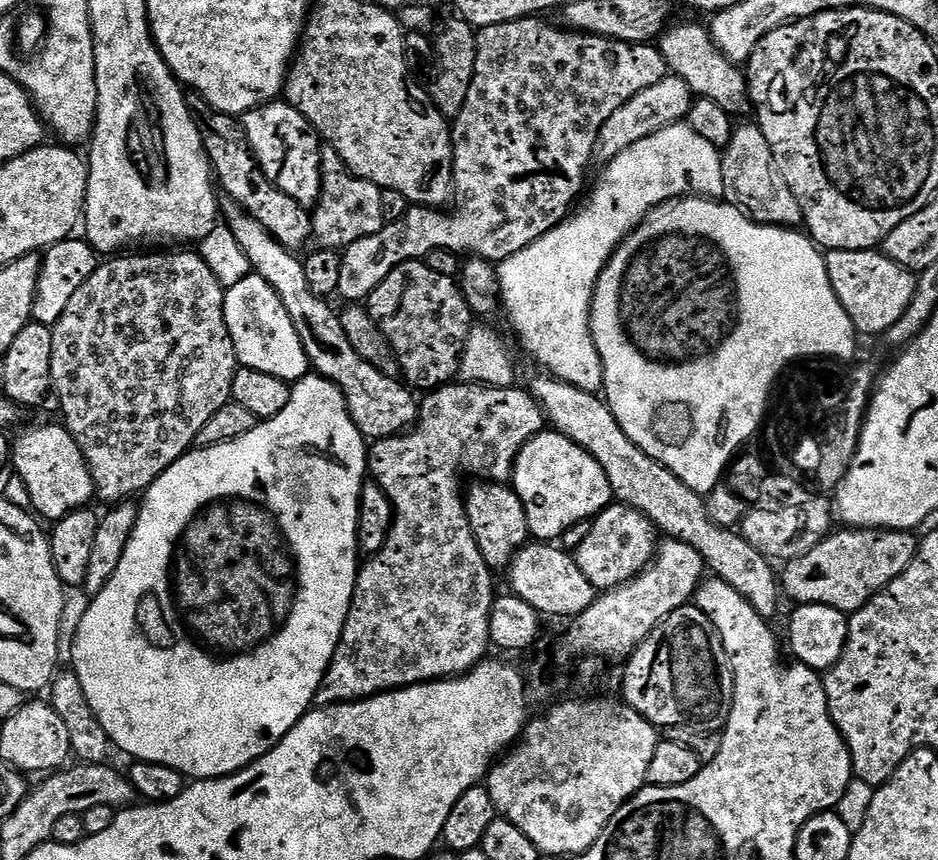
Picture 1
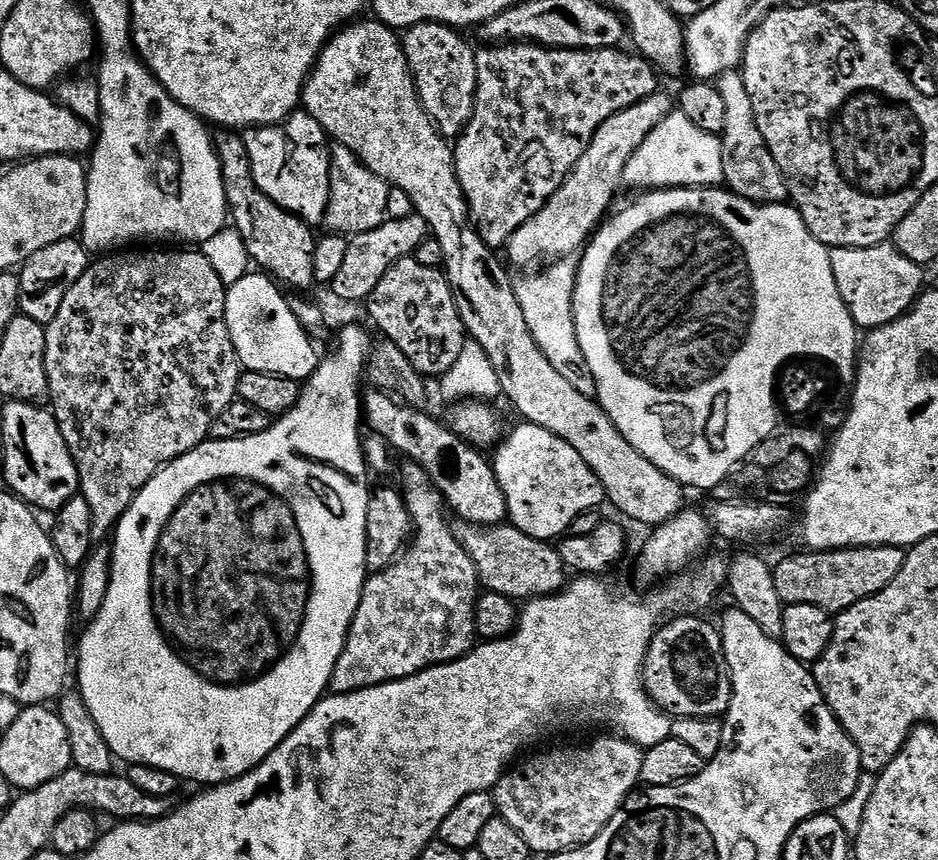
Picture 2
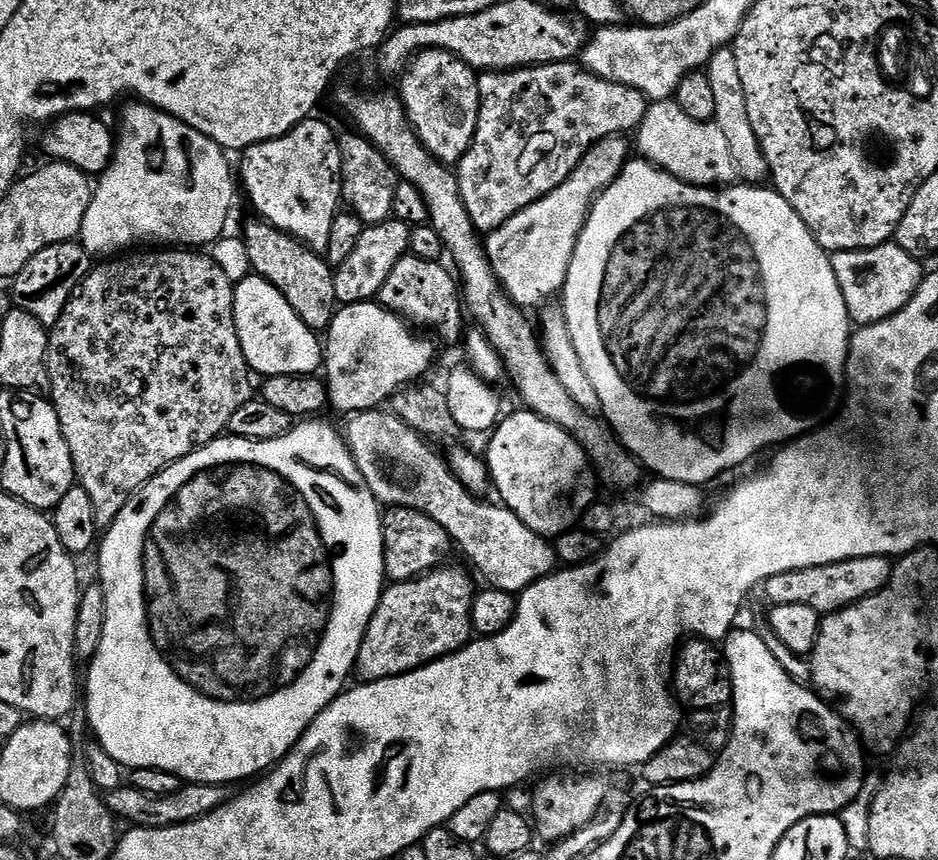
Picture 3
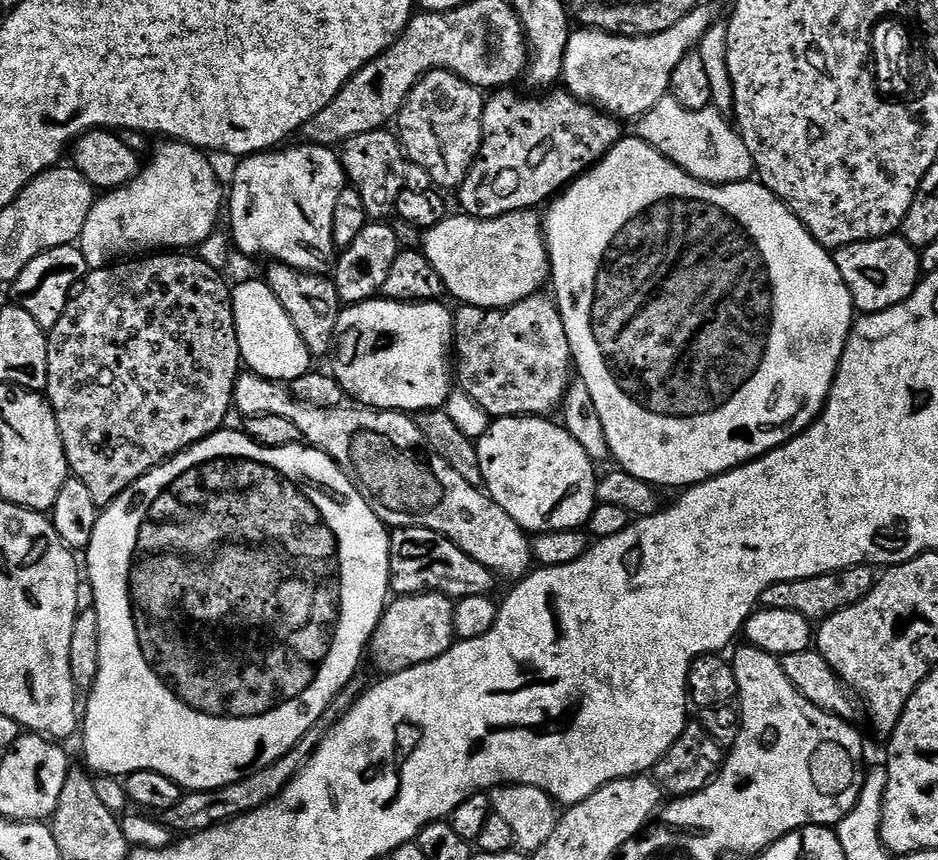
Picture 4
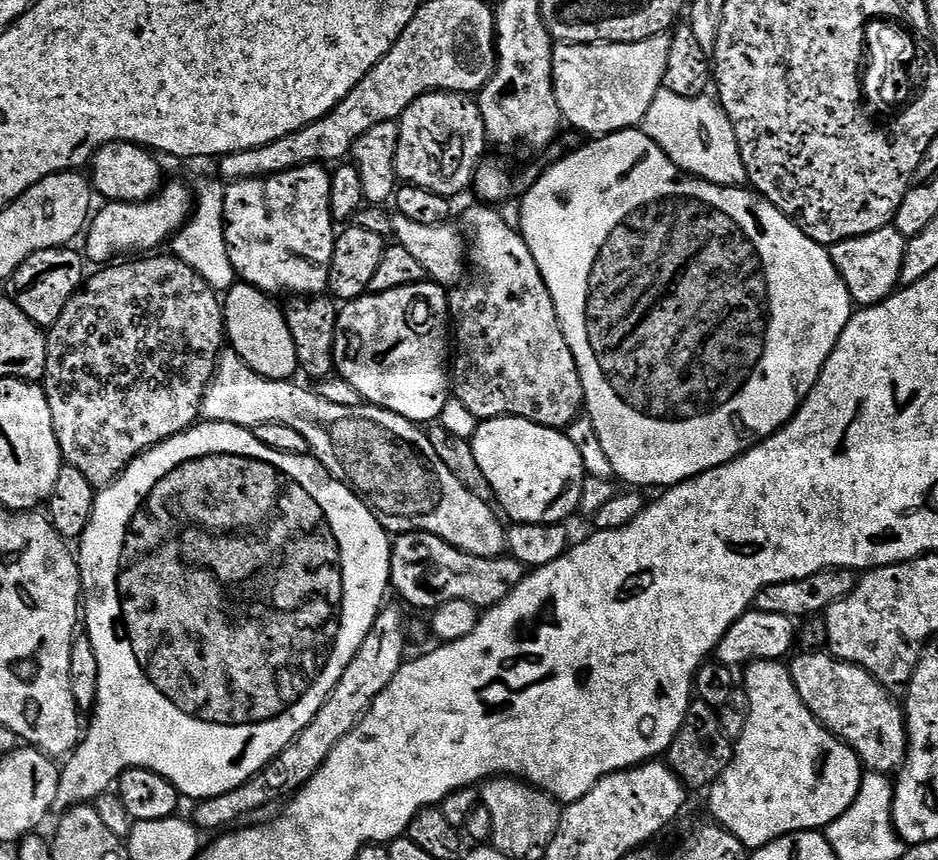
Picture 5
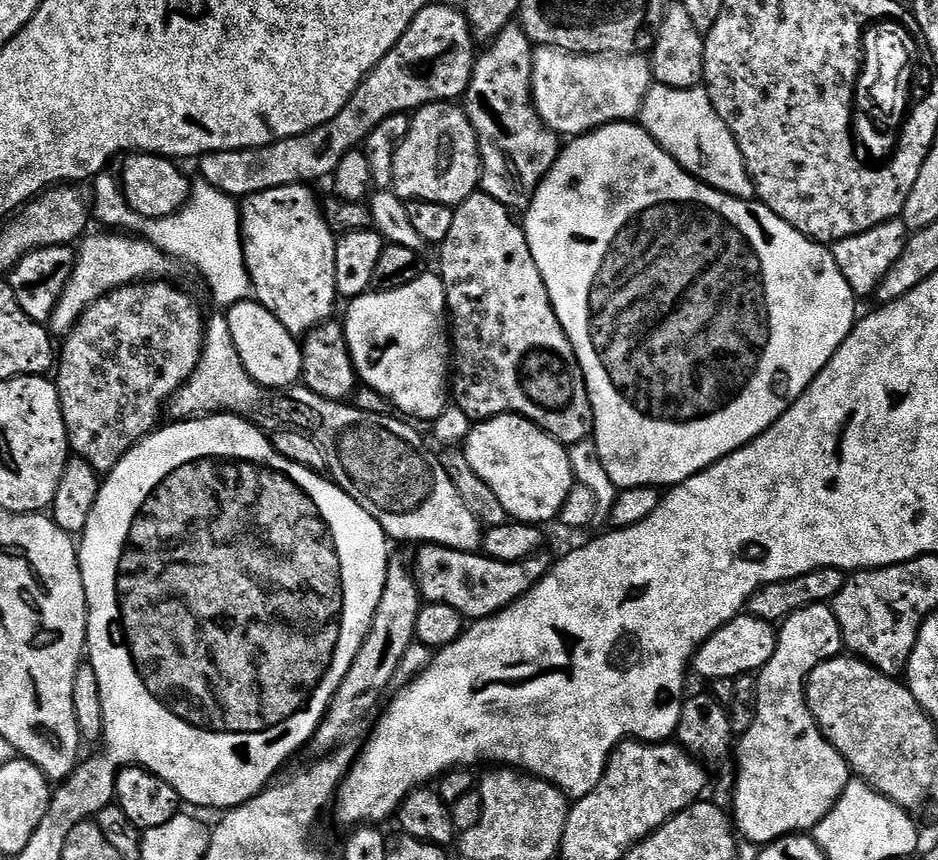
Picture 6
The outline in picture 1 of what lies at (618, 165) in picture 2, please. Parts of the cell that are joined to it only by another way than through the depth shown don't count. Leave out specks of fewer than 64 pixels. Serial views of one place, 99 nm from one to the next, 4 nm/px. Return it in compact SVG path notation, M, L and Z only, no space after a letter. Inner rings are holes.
M671 74L664 76L662 82L654 82L654 86L646 86L638 94L634 94L634 98L630 98L630 102L618 106L618 110L614 110L614 114L610 114L610 118L606 118L606 122L598 134L595 159L600 162L613 160L634 142L640 142L642 138L654 134L658 130L669 128L671 124L687 121L693 99L690 86L686 86L686 82L682 82L682 78Z

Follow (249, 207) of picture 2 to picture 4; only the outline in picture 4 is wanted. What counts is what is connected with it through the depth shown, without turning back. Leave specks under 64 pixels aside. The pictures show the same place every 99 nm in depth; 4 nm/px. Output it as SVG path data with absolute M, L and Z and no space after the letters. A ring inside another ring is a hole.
M275 262L269 263L267 266L269 268L266 282L270 286L274 298L278 298L278 302L282 302L282 310L286 310L286 314L290 314L290 322L294 322L294 330L298 330L302 342L306 342L313 357L327 357L332 350L334 326L342 311L335 279L324 274L300 272L296 268Z

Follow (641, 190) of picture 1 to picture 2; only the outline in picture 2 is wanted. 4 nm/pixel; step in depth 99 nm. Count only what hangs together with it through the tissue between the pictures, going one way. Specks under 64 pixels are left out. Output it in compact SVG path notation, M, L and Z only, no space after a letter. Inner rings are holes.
M679 110L672 113L634 150L630 162L626 162L623 183L636 190L658 188L714 188L724 184L724 163L722 162L722 140L706 130L698 130L686 114ZM572 258L549 263L543 270L529 275L532 276L529 280L517 279L516 293L522 314L526 314L526 326L530 326L530 334L534 334L534 342L538 342L542 354L550 358L550 366L554 366L554 370L558 370L558 374L562 374L562 378L566 378L566 382L578 390L578 394L595 397L594 374L586 362L586 354L582 354L582 346L578 346L572 309L577 269L577 261Z

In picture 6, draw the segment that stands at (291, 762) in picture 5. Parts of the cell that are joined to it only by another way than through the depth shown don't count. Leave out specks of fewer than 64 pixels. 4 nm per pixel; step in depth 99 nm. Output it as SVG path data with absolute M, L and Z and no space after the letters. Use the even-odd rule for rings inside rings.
M396 558L389 559L386 586L382 590L382 598L378 602L378 610L374 614L370 630L366 634L366 638L346 674L346 678L342 678L338 690L332 696L332 701L328 703L328 710L324 713L320 720L320 725L316 727L316 732L310 741L310 749L312 748L313 752L311 755L313 757L326 756L345 743L347 736L344 735L375 706L376 702L383 696L384 691L391 686L392 679L397 679L400 663L404 661L406 650L416 640L416 623L418 622L421 607L422 597L416 585L416 577L410 571L409 565L407 568L400 560L396 560Z

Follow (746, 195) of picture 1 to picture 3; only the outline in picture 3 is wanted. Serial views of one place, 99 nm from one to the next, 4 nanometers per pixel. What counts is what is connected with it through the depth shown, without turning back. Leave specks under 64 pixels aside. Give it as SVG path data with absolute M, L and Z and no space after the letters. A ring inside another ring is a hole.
M731 47L717 48L715 54L708 59L706 71L714 94L714 123L722 130L722 134L726 134L726 146L730 146L730 158L734 158L736 175L743 183L763 185L769 179L766 154L762 154L754 126L750 126L750 114L746 114L746 90L742 90L738 58L734 58Z

